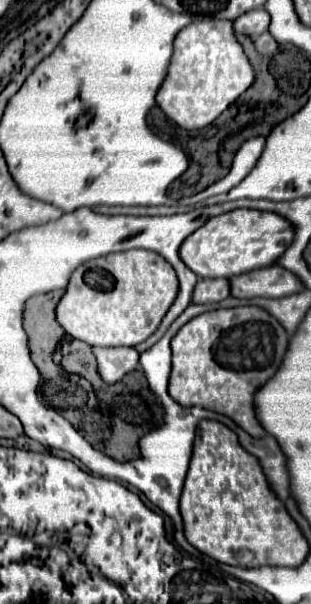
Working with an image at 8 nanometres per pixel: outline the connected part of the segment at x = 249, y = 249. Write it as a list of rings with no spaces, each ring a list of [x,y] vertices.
[[[233,210],[209,218],[197,232],[181,244],[181,260],[201,278],[233,278],[247,270],[273,266],[295,236],[295,226],[275,212],[263,210]]]

